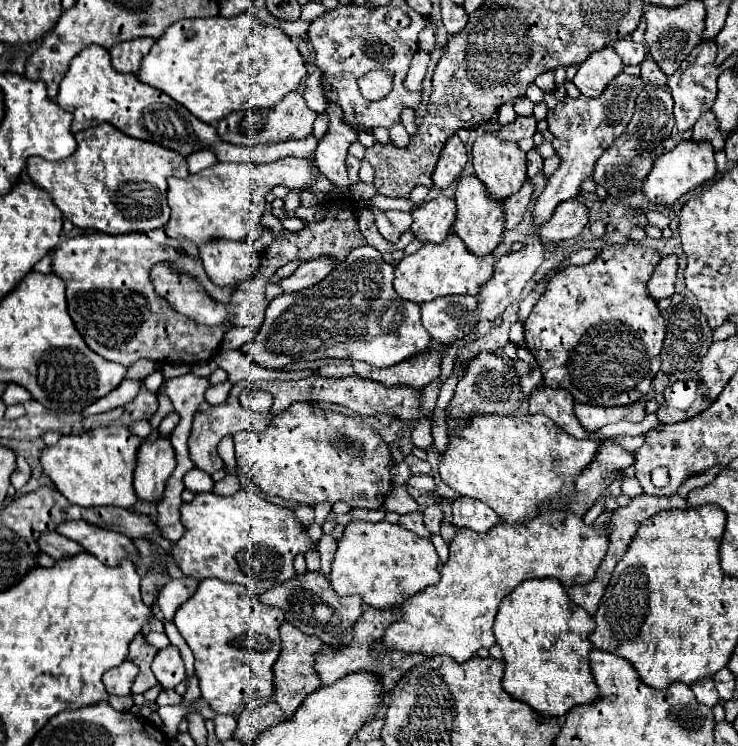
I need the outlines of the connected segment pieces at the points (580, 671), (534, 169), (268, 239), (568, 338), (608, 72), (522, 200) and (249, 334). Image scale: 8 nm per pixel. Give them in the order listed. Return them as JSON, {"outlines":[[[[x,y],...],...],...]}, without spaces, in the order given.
{"outlines":[[[[543,578],[543,580],[525,580],[511,592],[499,606],[499,612],[495,616],[493,632],[495,632],[495,644],[503,652],[505,662],[505,676],[503,676],[503,690],[511,694],[511,698],[521,700],[529,704],[539,720],[547,718],[561,718],[571,708],[581,704],[591,704],[599,698],[599,688],[595,684],[595,678],[591,674],[589,666],[589,650],[591,640],[589,634],[595,630],[595,620],[583,612],[583,608],[575,606],[565,588],[557,580]]],[[[533,148],[527,152],[527,176],[535,176],[539,170],[543,168],[543,158],[539,156],[539,152]]],[[[265,229],[263,235],[252,243],[254,249],[261,253],[269,248],[272,242],[275,240],[274,234],[271,229]]],[[[631,240],[627,244],[609,244],[605,246],[597,258],[585,266],[567,266],[565,270],[561,270],[561,276],[553,276],[547,284],[547,292],[541,296],[541,300],[533,306],[533,312],[529,314],[529,318],[525,320],[525,346],[529,348],[529,352],[535,356],[541,374],[543,374],[543,382],[549,388],[565,388],[567,392],[571,392],[575,402],[583,402],[583,404],[597,404],[597,406],[627,406],[633,404],[637,400],[641,400],[643,396],[647,396],[651,382],[655,378],[655,374],[659,372],[661,366],[661,346],[665,340],[665,320],[657,308],[657,302],[651,300],[651,294],[647,292],[647,282],[655,270],[655,266],[659,264],[661,254],[653,248],[645,248],[639,244],[633,244]]],[[[607,46],[599,52],[593,52],[579,66],[573,84],[581,90],[583,96],[597,98],[621,70],[623,70],[623,62],[619,60],[619,54],[611,46]]],[[[527,180],[523,184],[523,188],[509,196],[505,202],[503,202],[503,212],[505,212],[505,230],[511,230],[513,226],[517,226],[521,220],[523,220],[523,212],[527,210],[527,204],[529,204],[529,198],[531,198],[531,192],[533,192],[533,186],[531,182]]],[[[232,327],[225,333],[221,348],[223,350],[240,349],[245,343],[251,342],[253,336],[255,332],[247,327]]]]}

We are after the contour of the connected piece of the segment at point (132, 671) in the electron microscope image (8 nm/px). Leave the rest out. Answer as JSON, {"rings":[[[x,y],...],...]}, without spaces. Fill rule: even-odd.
{"rings":[[[125,660],[119,668],[113,668],[113,670],[103,674],[103,684],[105,684],[109,694],[129,696],[131,694],[131,684],[133,684],[137,672],[139,672],[139,668],[131,660]]]}

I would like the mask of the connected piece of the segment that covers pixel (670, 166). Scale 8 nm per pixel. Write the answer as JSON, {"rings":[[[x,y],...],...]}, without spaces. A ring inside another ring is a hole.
{"rings":[[[691,138],[681,140],[675,148],[671,148],[669,152],[665,152],[663,156],[659,156],[655,160],[655,166],[653,166],[651,174],[643,182],[643,192],[649,196],[651,202],[673,204],[685,192],[689,192],[689,190],[705,184],[707,180],[711,180],[715,176],[715,172],[717,172],[715,150],[709,144],[709,140],[703,140],[703,142],[695,142]]]}

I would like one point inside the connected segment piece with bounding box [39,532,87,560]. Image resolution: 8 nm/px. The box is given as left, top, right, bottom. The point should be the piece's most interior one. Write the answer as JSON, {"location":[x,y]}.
{"location":[57,546]}

